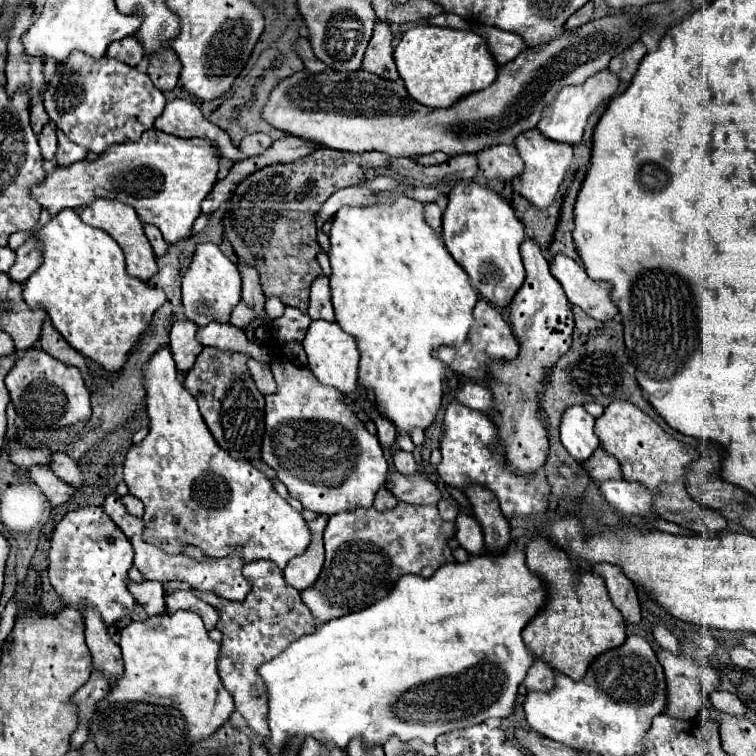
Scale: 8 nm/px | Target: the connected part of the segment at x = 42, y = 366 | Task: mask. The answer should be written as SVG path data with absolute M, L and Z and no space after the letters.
M38 345L24 351L16 361L14 369L6 377L6 387L10 391L16 413L30 431L52 431L60 427L86 421L90 417L90 393L84 385L82 373L78 367L66 365Z

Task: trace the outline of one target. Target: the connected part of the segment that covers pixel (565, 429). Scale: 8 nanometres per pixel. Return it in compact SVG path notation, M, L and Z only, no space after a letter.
M568 407L560 423L560 439L566 451L578 461L586 461L598 447L600 441L594 433L594 417L584 407Z

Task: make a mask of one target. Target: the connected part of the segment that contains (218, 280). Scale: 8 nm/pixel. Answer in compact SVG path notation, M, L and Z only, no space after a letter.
M214 243L198 245L192 265L188 267L182 279L182 303L184 303L186 317L200 327L212 321L226 323L230 321L232 309L240 303L240 291L242 291L242 283L240 283L238 267L224 257L220 247Z

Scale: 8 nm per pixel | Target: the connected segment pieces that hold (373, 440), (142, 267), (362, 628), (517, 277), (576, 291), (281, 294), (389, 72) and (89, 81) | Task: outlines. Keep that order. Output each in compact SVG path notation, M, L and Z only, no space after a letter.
M270 341L270 345L268 345L268 351L272 353L272 359L274 359L274 363L272 363L272 373L274 373L274 379L276 379L276 383L278 383L278 391L276 391L274 395L268 395L268 397L266 397L266 433L264 433L264 443L262 443L262 451L260 451L260 453L262 453L262 461L264 461L268 467L272 467L272 469L276 471L276 477L286 485L290 497L298 499L304 509L310 509L310 511L320 513L320 515L336 515L336 513L340 513L340 511L352 511L352 509L356 509L356 507L372 507L374 495L376 495L376 491L378 491L380 487L384 487L384 483L386 483L386 473L388 473L388 463L386 463L386 459L384 459L382 447L380 447L380 443L378 443L378 437L372 435L372 433L368 433L366 427L364 427L364 423L354 415L354 411L352 411L346 403L340 401L340 391L336 391L334 387L326 387L326 385L318 383L318 379L312 375L310 369L298 367L298 365L290 363L290 361L282 355L280 347L274 345L272 341Z
M96 199L94 203L90 203L88 207L84 207L80 211L80 217L84 223L92 225L92 227L98 227L98 229L104 229L124 251L126 255L126 269L132 277L138 277L142 281L148 281L156 271L156 255L152 251L152 245L148 241L148 237L144 235L144 227L142 227L142 221L138 219L136 211L124 203L118 203L118 201L112 201L112 199Z
M520 537L520 539L512 541L512 547L508 547L508 551L504 551L504 555L488 555L488 551L484 551L484 555L472 555L464 563L446 563L444 567L440 567L440 571L436 571L436 575L432 575L428 579L418 577L418 575L400 577L396 587L386 595L386 599L376 601L374 605L370 605L364 611L356 611L356 613L332 619L332 621L320 625L316 633L304 635L304 637L292 641L280 655L276 655L272 661L264 663L258 669L264 683L268 685L268 707L270 707L270 713L268 713L270 737L268 737L268 741L262 739L262 743L266 747L284 749L284 745L292 737L304 739L308 735L312 735L320 743L334 743L340 749L346 749L346 745L354 737L364 739L368 745L384 745L384 741L392 735L398 735L402 741L422 739L426 743L434 743L434 739L442 733L466 729L466 727L484 723L490 717L500 717L500 719L510 717L516 707L518 685L524 681L530 665L534 663L532 655L528 653L528 649L522 643L520 633L530 623L530 619L534 619L542 611L542 607L546 605L546 599L548 599L544 581L536 573L532 573L526 565L524 549L526 549L528 541L530 541L528 537Z
M458 181L448 193L448 207L442 215L442 239L454 261L468 273L472 285L496 307L506 307L514 293L524 283L524 265L520 259L520 243L524 241L524 225L516 219L514 209L504 201L504 197L492 189L478 185L476 181Z
M556 255L550 261L550 273L564 287L568 301L582 307L590 317L598 321L610 321L618 313L618 307L610 299L610 283L590 279L584 267L576 265L576 261L568 255Z
M316 149L312 155L292 161L292 163L274 163L244 179L232 199L226 205L224 213L224 237L230 241L234 253L242 263L256 267L260 275L260 285L266 297L278 297L286 307L296 307L300 311L308 311L310 285L312 279L324 275L316 255L320 253L320 245L316 239L316 215L320 213L326 199L338 189L360 185L366 179L366 169L376 169L388 165L390 157L386 153L346 153L336 149Z
M378 21L374 27L374 35L368 43L364 61L362 61L362 69L380 75L382 79L390 79L396 81L398 79L398 71L396 71L396 63L394 63L394 47L392 47L392 31L386 23Z
M72 51L64 63L56 65L56 73L48 81L44 95L44 109L50 121L62 129L70 141L94 153L126 139L138 141L140 135L154 125L164 105L166 99L162 91L156 89L140 69L128 67L112 57L92 59L90 55L82 55L82 51Z

